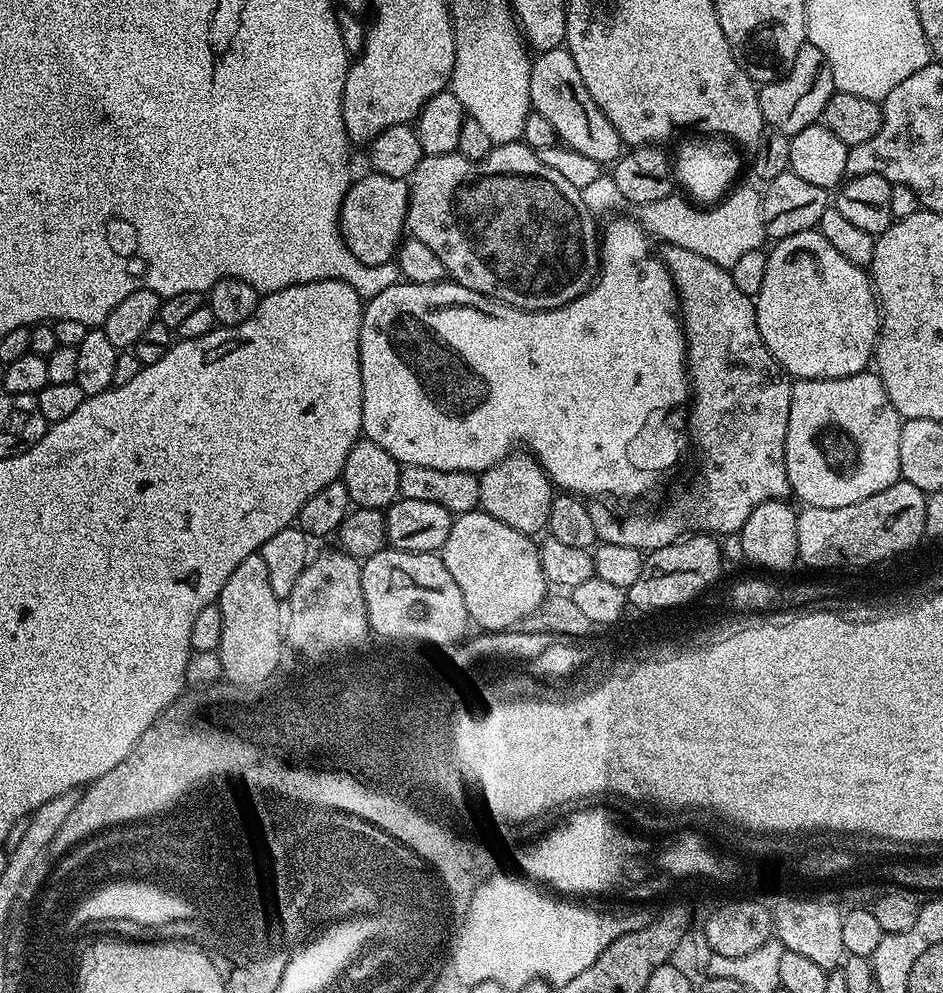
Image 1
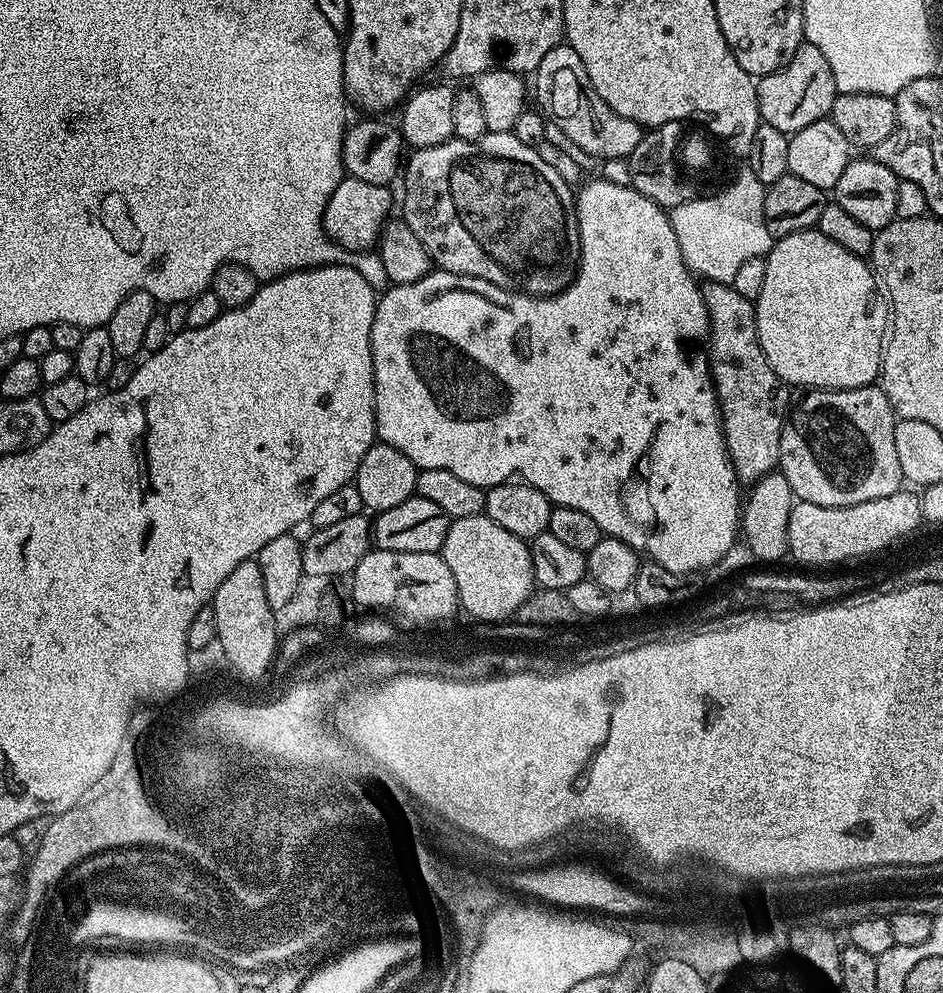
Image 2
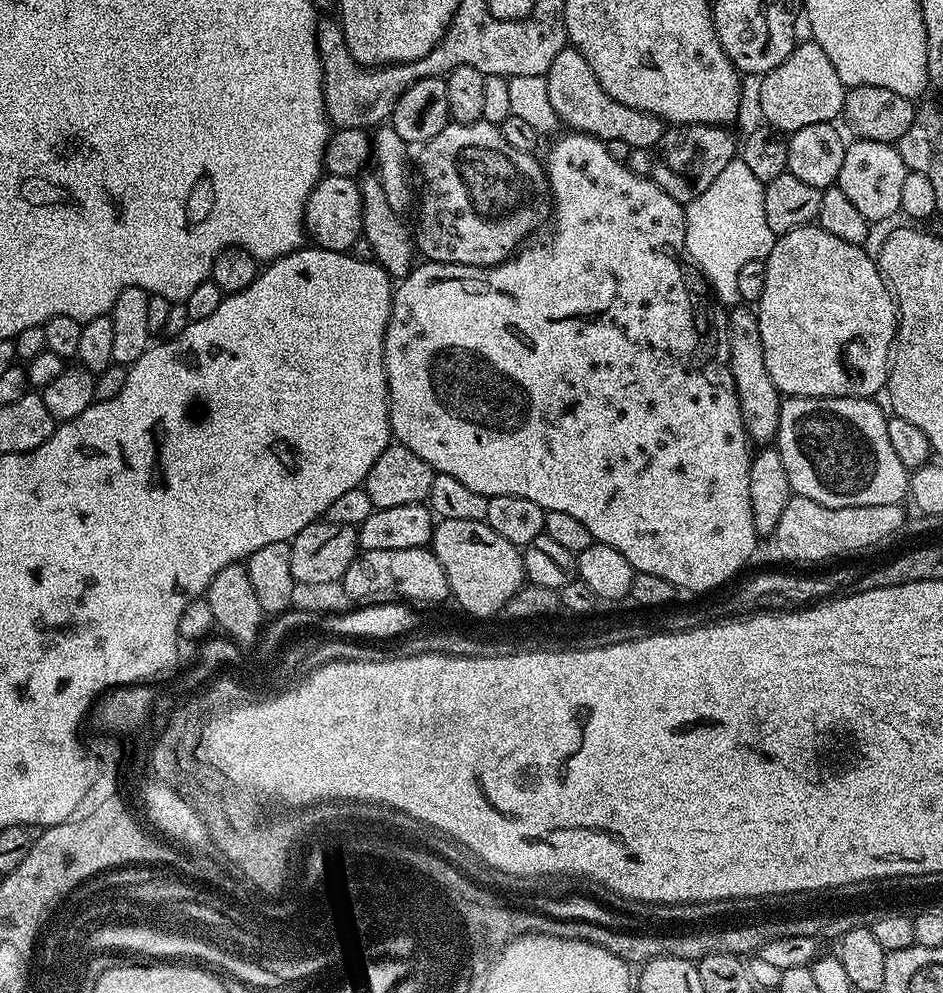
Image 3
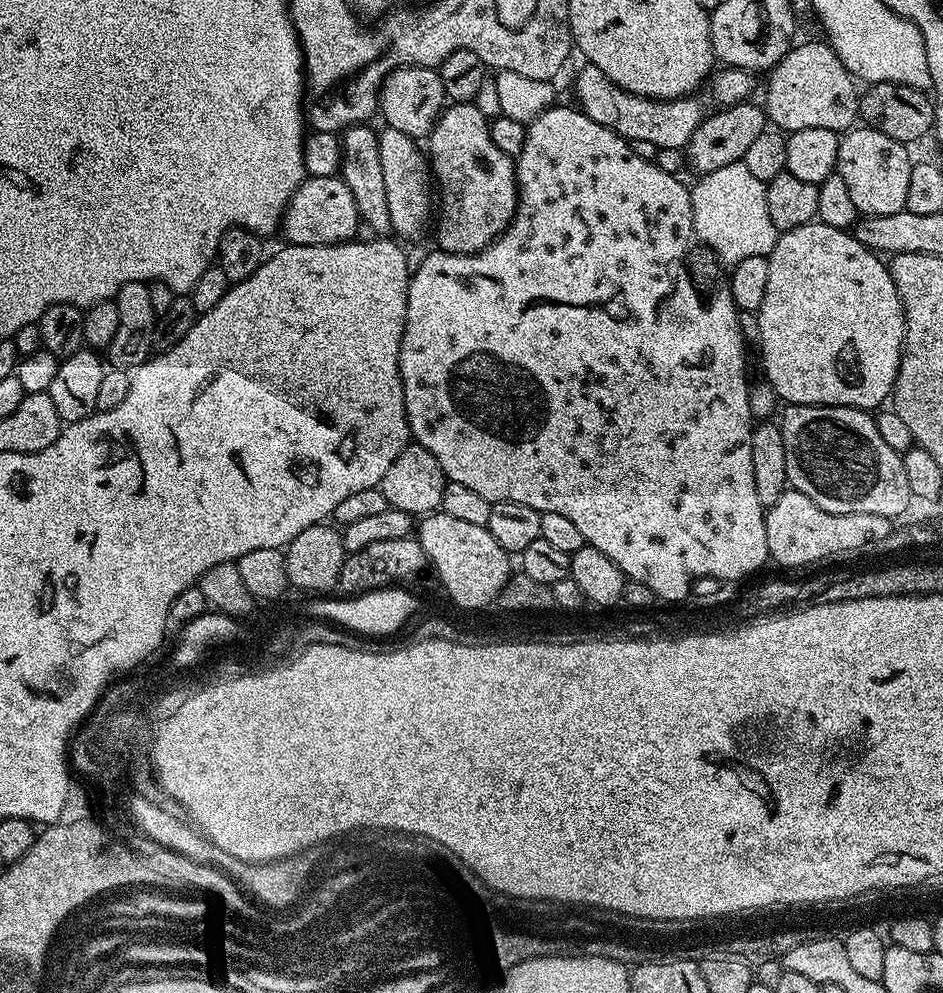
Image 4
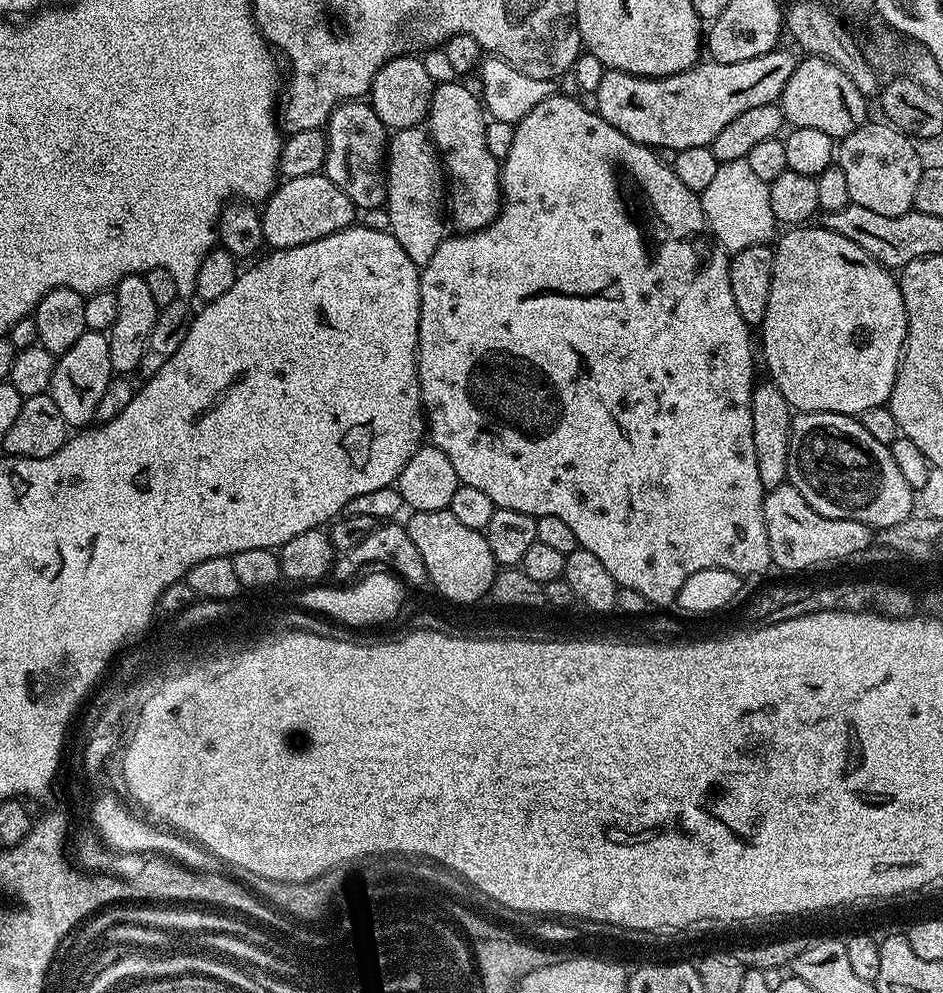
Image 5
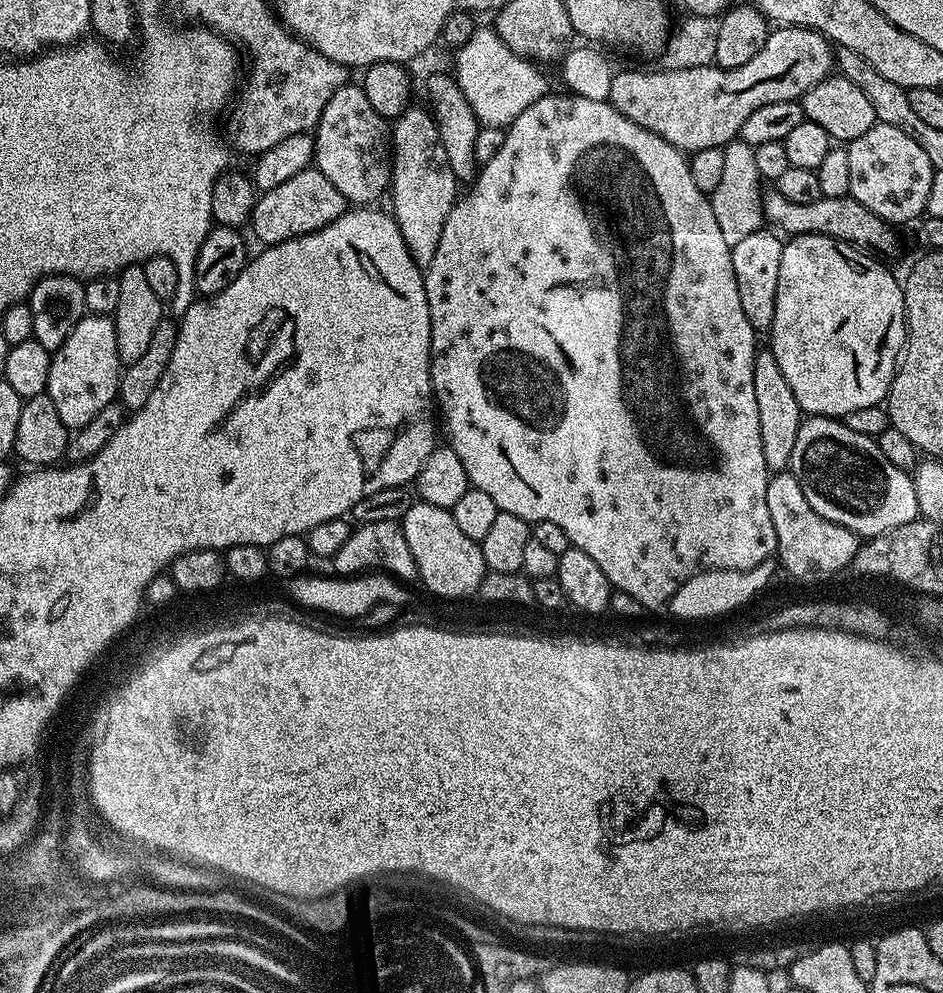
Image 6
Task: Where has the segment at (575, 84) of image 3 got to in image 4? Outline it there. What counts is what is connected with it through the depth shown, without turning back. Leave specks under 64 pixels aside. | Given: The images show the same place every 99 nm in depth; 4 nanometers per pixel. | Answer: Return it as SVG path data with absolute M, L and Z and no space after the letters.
M590 63L576 76L576 100L580 111L585 112L598 126L614 130L626 141L653 144L656 148L680 148L687 145L690 134L704 121L706 109L696 101L695 95L681 96L679 100L651 100L622 90L598 66Z

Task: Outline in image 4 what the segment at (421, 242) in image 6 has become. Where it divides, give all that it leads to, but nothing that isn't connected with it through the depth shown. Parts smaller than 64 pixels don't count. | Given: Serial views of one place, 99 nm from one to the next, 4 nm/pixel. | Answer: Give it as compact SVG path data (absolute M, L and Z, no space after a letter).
M385 127L383 131L379 133L378 151L383 181L386 182L391 231L397 237L420 236L428 224L428 215L434 212L434 177L430 171L429 157L425 149L421 145L419 148L413 137L402 134L402 130Z

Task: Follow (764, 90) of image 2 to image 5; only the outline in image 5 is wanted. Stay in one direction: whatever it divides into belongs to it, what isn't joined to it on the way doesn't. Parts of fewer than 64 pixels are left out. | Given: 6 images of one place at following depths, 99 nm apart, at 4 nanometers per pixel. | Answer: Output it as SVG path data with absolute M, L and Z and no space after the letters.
M805 55L797 63L778 103L785 121L792 128L822 130L822 134L830 134L833 138L846 137L870 120L869 101L856 89L854 82L850 82L850 78L846 78L846 74L838 66L817 56Z

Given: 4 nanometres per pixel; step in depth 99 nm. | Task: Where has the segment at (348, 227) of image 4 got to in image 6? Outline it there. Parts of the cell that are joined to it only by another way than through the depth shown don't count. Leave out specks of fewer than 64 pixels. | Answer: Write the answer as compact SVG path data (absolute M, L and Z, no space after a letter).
M313 166L302 170L302 174L294 174L294 178L282 182L282 186L274 186L274 190L263 193L253 203L250 229L261 240L261 245L281 244L290 238L330 226L330 222L337 220L345 211L346 201L338 188Z

